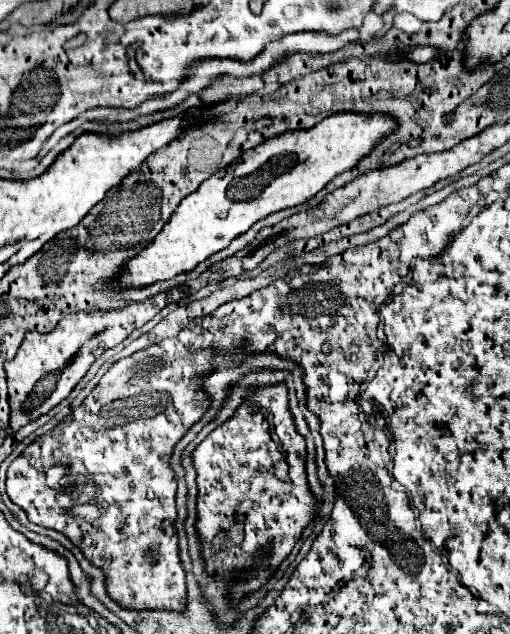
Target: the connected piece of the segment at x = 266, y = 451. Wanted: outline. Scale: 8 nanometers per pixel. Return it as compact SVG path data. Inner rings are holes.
M277 384L269 388L259 388L251 398L247 398L241 408L235 412L233 418L229 418L225 424L217 426L193 452L193 462L197 470L197 486L199 486L199 496L197 496L197 532L201 538L201 550L203 550L203 560L208 573L212 573L219 568L219 575L226 575L226 567L242 562L251 562L257 550L268 548L271 550L267 560L267 565L273 564L273 570L277 570L281 562L290 554L293 547L300 539L303 528L313 520L313 514L317 510L317 500L311 494L307 486L307 476L305 476L305 438L297 434L293 416L287 406L287 386ZM285 456L287 460L287 480L279 478L275 474L275 464ZM237 520L243 522L243 532L246 532L242 543L237 545L226 535L223 541L223 552L219 555L220 566L217 566L212 556L213 540L217 534L223 532L239 532L236 526Z

